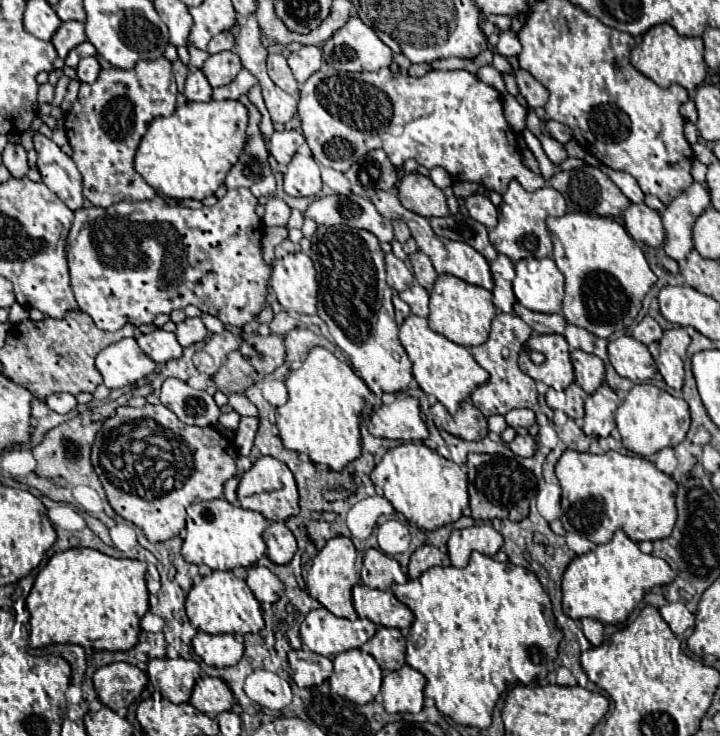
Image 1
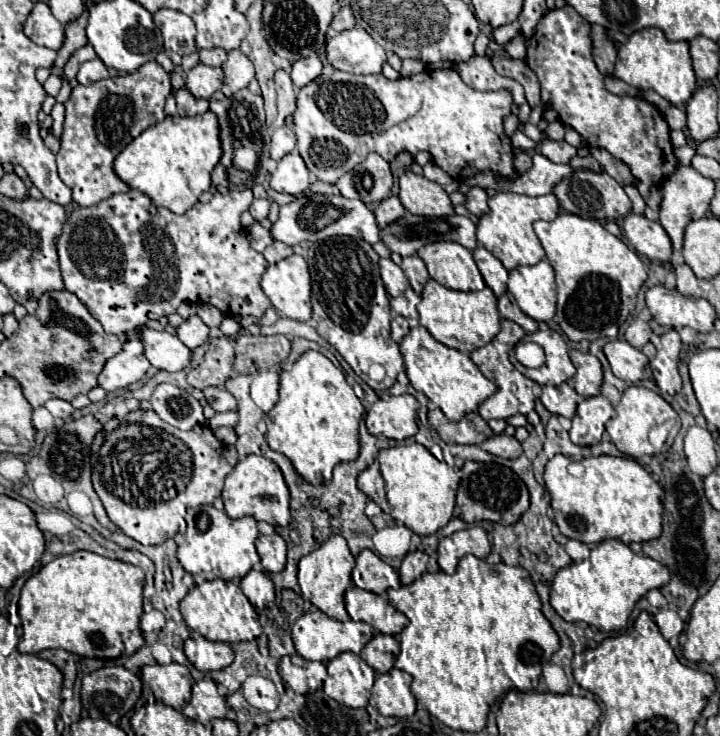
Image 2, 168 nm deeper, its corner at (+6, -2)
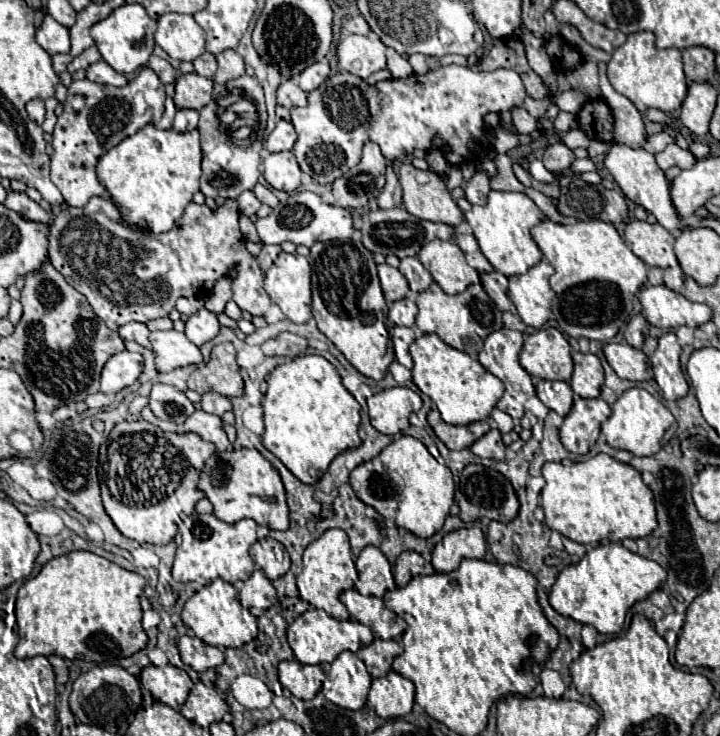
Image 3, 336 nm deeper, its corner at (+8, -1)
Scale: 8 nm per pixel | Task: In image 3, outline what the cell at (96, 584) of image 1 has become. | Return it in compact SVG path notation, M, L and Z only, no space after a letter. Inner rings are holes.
M74 551L74 553L68 553L68 555L62 555L62 557L54 557L52 561L48 561L42 571L34 577L34 579L28 579L20 589L18 589L18 599L16 599L16 623L18 623L18 635L20 635L20 643L18 647L14 649L14 655L16 657L34 657L34 655L60 655L64 659L86 659L86 661L94 661L94 663L110 663L110 661L116 661L116 659L124 659L124 657L130 657L134 653L138 653L140 649L146 647L148 643L148 637L142 629L142 609L141 599L143 597L144 587L146 585L146 579L134 571L126 571L122 567L118 567L116 563L104 559L104 557L98 557L90 551Z

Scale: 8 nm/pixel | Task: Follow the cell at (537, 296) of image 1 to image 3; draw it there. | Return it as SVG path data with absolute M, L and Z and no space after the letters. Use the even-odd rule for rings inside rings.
M542 259L524 275L510 277L508 297L516 305L520 319L530 327L540 329L548 321L550 303L554 299L554 291L550 287L552 273L554 267Z

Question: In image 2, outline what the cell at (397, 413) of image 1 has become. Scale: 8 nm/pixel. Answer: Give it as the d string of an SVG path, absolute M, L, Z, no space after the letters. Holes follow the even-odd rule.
M412 394L378 398L366 416L366 428L374 436L406 440L418 432L416 412L418 400Z

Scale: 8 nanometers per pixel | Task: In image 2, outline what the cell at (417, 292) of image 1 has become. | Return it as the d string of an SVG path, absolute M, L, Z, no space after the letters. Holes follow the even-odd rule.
M408 288L402 296L392 298L392 300L390 300L390 306L392 306L394 314L400 314L400 316L408 318L412 324L416 324L416 320L418 320L418 312L416 312L418 302L420 302L420 296L414 294L412 288Z

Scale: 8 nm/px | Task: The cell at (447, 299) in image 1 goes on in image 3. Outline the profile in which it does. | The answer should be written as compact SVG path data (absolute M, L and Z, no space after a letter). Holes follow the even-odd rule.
M432 283L430 289L422 291L416 297L416 305L418 305L416 327L422 333L436 333L444 343L458 351L468 353L474 359L478 357L478 351L482 349L486 337L492 331L502 329L502 313L496 309L494 301L490 301L482 283L474 283L464 293L458 295L448 295L440 289L440 285Z

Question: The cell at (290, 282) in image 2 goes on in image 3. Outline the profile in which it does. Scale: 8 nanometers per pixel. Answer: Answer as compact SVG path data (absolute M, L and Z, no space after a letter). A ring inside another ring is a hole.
M282 251L266 271L264 289L290 321L306 323L312 317L310 265L306 257Z

